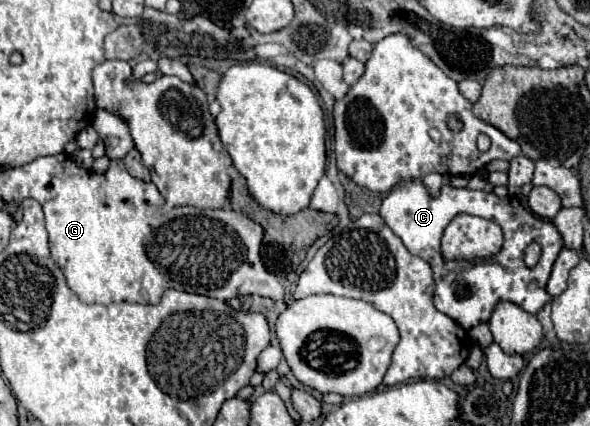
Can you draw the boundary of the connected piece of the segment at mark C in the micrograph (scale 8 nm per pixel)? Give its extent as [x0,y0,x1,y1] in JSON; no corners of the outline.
[379,180,563,330]

